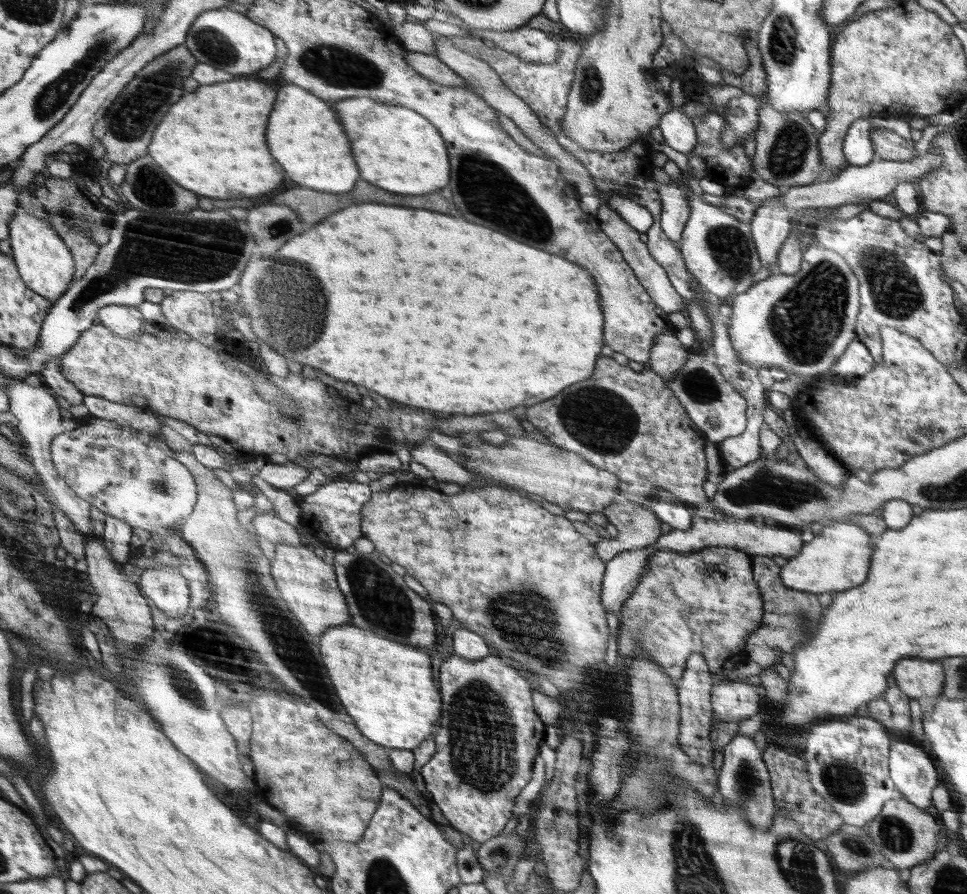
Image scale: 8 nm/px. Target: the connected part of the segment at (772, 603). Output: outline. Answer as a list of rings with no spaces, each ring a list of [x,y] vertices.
[[[755,556],[753,560],[754,576],[765,601],[765,615],[760,628],[747,638],[747,651],[750,660],[763,668],[781,662],[782,654],[795,654],[795,650],[805,642],[813,640],[822,621],[822,606],[814,593],[799,591],[783,585],[782,567],[774,563],[771,557]]]

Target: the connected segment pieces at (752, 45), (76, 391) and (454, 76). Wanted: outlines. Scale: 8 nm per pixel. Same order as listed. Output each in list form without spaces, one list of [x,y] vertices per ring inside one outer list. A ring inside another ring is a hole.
[[[745,34],[743,41],[750,56],[751,66],[740,76],[731,75],[727,70],[722,70],[723,84],[730,83],[730,86],[741,88],[744,94],[761,97],[767,91],[768,73],[765,71],[760,45],[757,37],[750,34]]]
[[[63,356],[51,360],[50,365],[43,374],[46,386],[57,395],[66,399],[71,406],[85,405],[84,400],[87,397],[83,394],[82,390],[64,374],[62,358]]]
[[[410,51],[407,52],[407,60],[422,76],[431,81],[450,86],[462,86],[468,88],[467,80],[446,66],[436,55]]]

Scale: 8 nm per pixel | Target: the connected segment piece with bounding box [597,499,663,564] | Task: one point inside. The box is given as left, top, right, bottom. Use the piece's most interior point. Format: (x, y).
(638, 526)

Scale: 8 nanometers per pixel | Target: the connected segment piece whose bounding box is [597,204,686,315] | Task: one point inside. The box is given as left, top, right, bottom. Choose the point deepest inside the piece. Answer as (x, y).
(650, 273)

